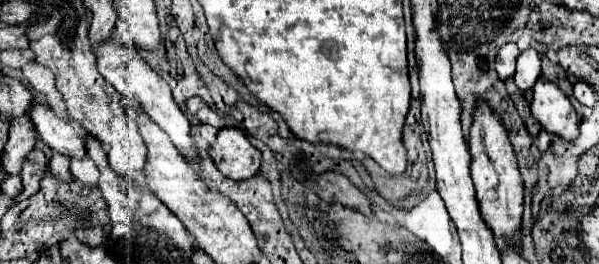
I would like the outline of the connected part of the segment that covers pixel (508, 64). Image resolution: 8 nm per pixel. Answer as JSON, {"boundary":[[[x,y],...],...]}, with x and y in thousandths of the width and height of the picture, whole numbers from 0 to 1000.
{"boundary":[[[846,163],[833,186],[833,208],[830,208],[830,277],[836,299],[850,299],[860,284],[860,231],[866,216],[866,186],[860,163]]]}

